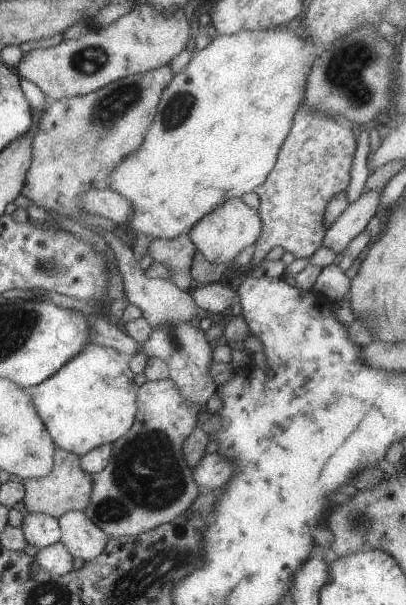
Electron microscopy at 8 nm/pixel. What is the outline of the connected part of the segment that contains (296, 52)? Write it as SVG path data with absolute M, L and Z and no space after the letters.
M294 23L265 31L239 31L235 35L217 35L205 49L195 51L183 71L174 74L169 85L163 89L155 117L153 117L151 127L147 129L147 133L143 137L141 147L137 151L131 151L131 155L127 155L123 161L119 161L117 167L111 169L111 173L109 173L111 190L117 191L127 201L131 201L133 215L131 215L130 223L125 224L131 231L136 234L147 235L147 237L175 239L179 233L189 232L199 219L203 219L204 215L215 211L217 207L221 207L227 199L242 197L247 192L254 191L267 179L267 175L275 167L281 145L287 139L287 134L293 125L295 112L299 109L299 105L304 102L303 94L307 87L307 77L309 77L313 59L309 59L309 55L305 51L307 43L303 39L311 42L307 37L301 35L298 26Z

